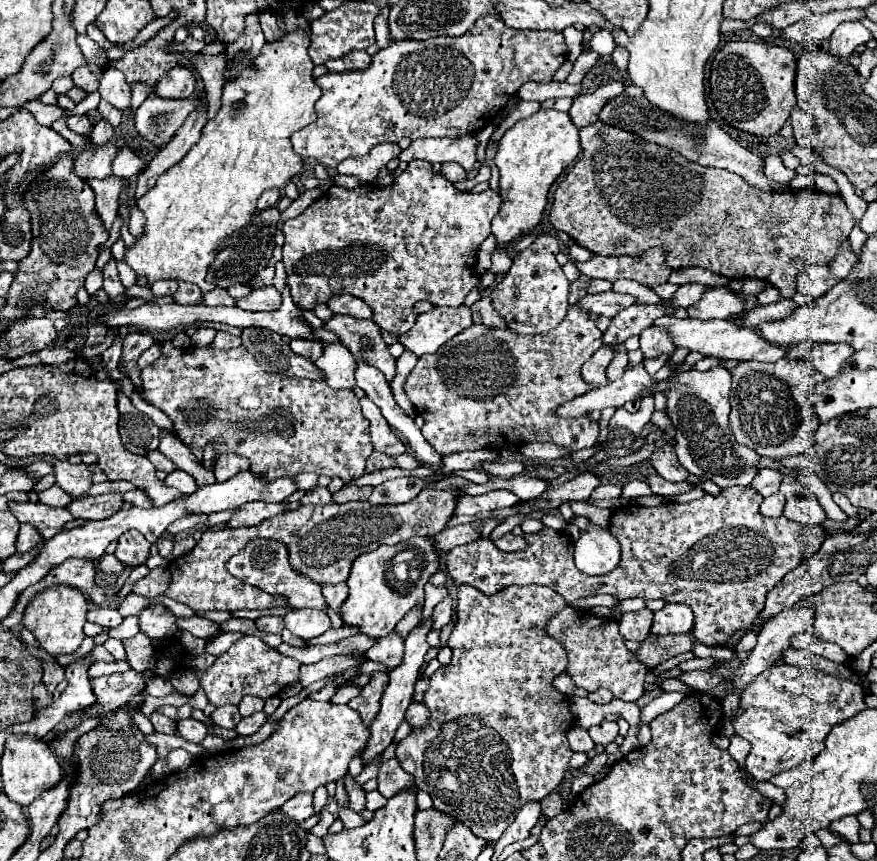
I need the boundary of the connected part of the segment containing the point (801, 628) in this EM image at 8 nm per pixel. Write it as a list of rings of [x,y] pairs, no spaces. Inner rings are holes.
[[[790,607],[772,617],[758,633],[758,643],[750,651],[750,657],[736,669],[734,685],[738,689],[746,689],[746,685],[758,673],[762,673],[782,655],[782,651],[790,649],[790,639],[798,633],[810,633],[814,637],[818,635],[814,633],[814,609]]]

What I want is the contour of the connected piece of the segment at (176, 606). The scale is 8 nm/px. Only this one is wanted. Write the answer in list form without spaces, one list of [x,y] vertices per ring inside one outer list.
[[[162,595],[162,597],[158,597],[158,599],[154,599],[152,603],[164,603],[164,607],[166,607],[166,609],[170,609],[170,611],[174,611],[174,615],[180,615],[180,617],[182,617],[182,615],[186,615],[186,617],[188,617],[188,615],[190,615],[190,617],[194,615],[194,611],[192,611],[190,607],[186,607],[186,605],[182,605],[182,603],[176,603],[176,601],[172,601],[172,599],[168,599],[166,595]]]

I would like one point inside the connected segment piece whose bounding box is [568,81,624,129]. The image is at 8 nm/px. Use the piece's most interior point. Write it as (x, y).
(585, 108)

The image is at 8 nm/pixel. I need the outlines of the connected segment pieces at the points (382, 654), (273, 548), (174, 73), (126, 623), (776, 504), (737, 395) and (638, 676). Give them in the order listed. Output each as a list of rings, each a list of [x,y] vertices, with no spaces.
[[[392,631],[386,637],[378,639],[376,645],[368,649],[366,657],[372,661],[380,661],[388,667],[398,667],[402,663],[402,653],[404,653],[404,637]]]
[[[266,539],[250,541],[240,553],[230,557],[230,561],[226,563],[226,569],[230,571],[230,575],[234,575],[234,577],[242,579],[244,583],[254,585],[270,595],[288,597],[290,607],[296,607],[296,609],[302,609],[302,607],[324,609],[326,607],[320,585],[314,581],[308,581],[306,577],[302,577],[300,573],[294,573],[294,569],[290,569],[288,549],[280,541],[266,541]]]
[[[180,65],[170,69],[170,73],[166,73],[166,77],[162,77],[162,81],[158,81],[158,85],[154,87],[154,95],[162,99],[186,99],[192,95],[192,91],[194,71]]]
[[[128,616],[124,618],[122,625],[110,629],[109,637],[116,638],[122,641],[124,639],[134,637],[139,631],[140,629],[137,617]]]
[[[774,493],[770,497],[766,497],[760,505],[760,511],[766,515],[766,517],[780,517],[782,511],[784,511],[784,495],[782,493]]]
[[[780,359],[774,363],[742,361],[732,371],[732,413],[730,427],[738,443],[748,445],[758,455],[780,461],[788,455],[806,453],[814,445],[818,419],[810,405],[810,393],[824,377],[802,359]]]
[[[566,605],[550,619],[548,633],[568,649],[566,671],[578,687],[586,691],[604,687],[612,691],[614,697],[624,701],[636,701],[644,695],[644,675],[648,669],[636,659],[632,651],[628,651],[624,637],[618,633],[618,621],[602,619],[590,611]]]

